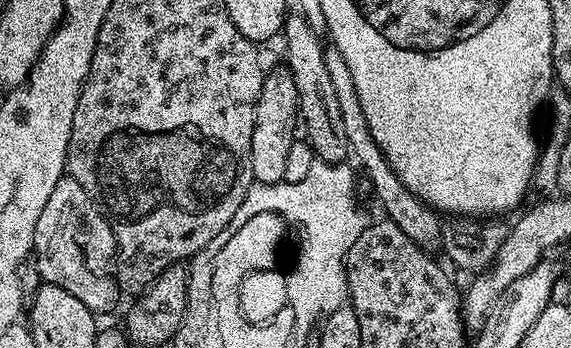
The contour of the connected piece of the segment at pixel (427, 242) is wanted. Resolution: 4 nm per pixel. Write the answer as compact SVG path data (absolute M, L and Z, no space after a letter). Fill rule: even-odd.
M328 45L324 48L324 56L326 57L326 69L330 72L330 79L338 96L349 152L353 160L356 159L365 169L366 175L372 183L372 189L384 209L383 214L392 223L398 225L398 229L402 229L402 233L405 233L406 237L418 244L420 248L427 251L434 251L434 248L437 250L443 244L443 226L439 214L428 204L422 202L416 194L410 193L406 189L406 185L399 181L397 174L390 169L389 162L386 161L380 146L374 141L373 135L369 131L369 126L366 125L366 117L362 111L361 102L358 101L357 90L354 89L349 66L346 65L341 51Z

